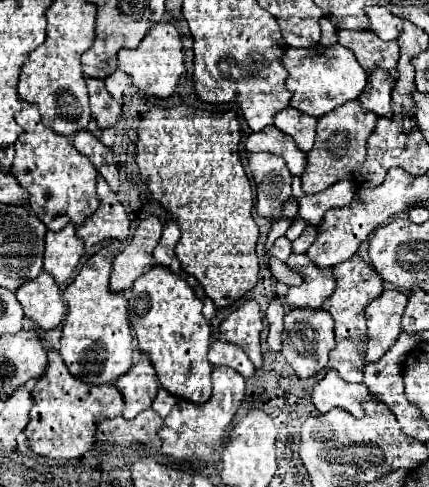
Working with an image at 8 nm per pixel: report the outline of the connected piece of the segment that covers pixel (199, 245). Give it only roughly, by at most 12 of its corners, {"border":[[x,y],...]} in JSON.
{"border":[[151,108],[141,180],[217,308],[259,280],[233,112]]}

